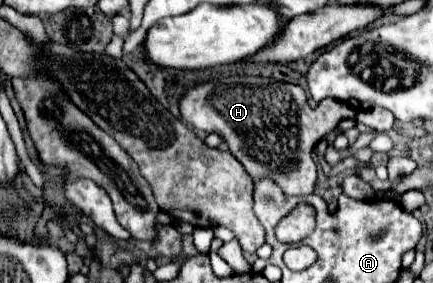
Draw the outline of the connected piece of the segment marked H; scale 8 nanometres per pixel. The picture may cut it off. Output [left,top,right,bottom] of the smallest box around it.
[180,76,356,196]

